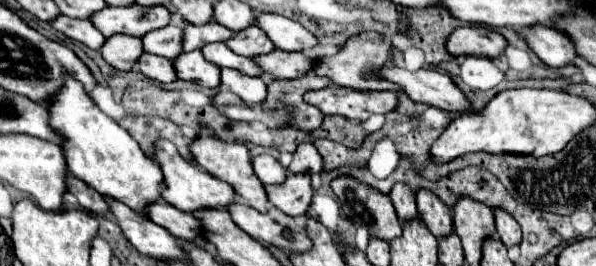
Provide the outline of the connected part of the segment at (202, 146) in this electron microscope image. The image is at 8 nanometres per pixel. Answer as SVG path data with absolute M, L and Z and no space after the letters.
M201 130L201 134L193 140L191 144L191 152L195 156L195 162L199 166L203 166L211 176L231 184L235 188L235 192L241 196L241 202L259 210L259 212L267 212L269 210L269 198L265 194L265 186L259 182L259 178L255 178L253 166L251 166L251 156L245 144L237 144L237 142L223 142L219 138L215 138L211 134L211 130Z

